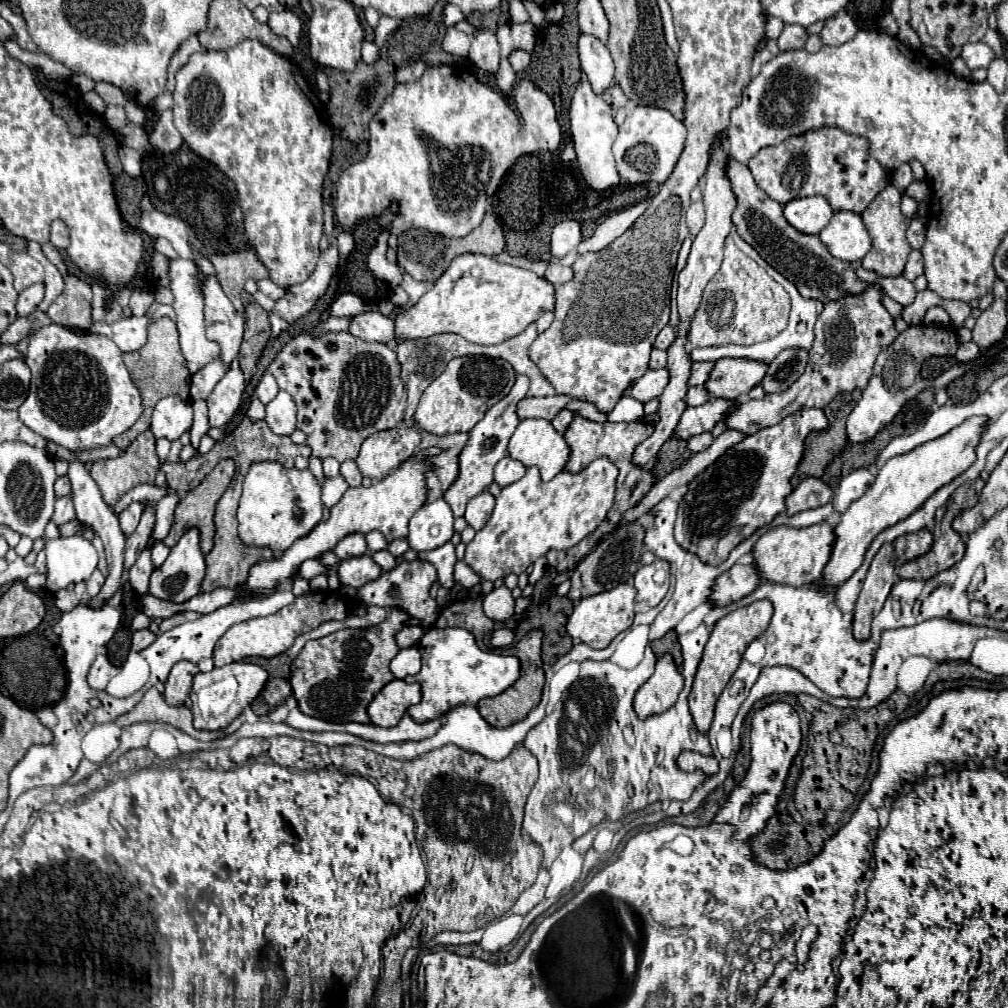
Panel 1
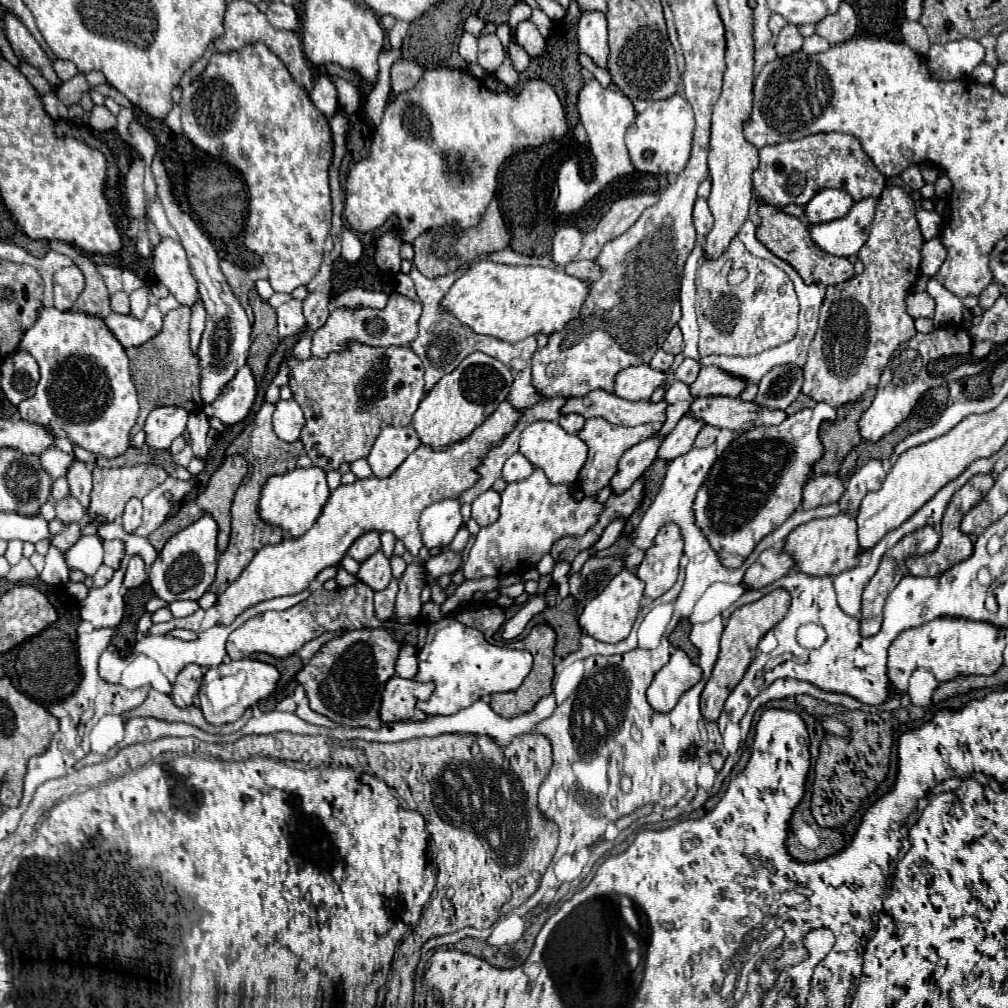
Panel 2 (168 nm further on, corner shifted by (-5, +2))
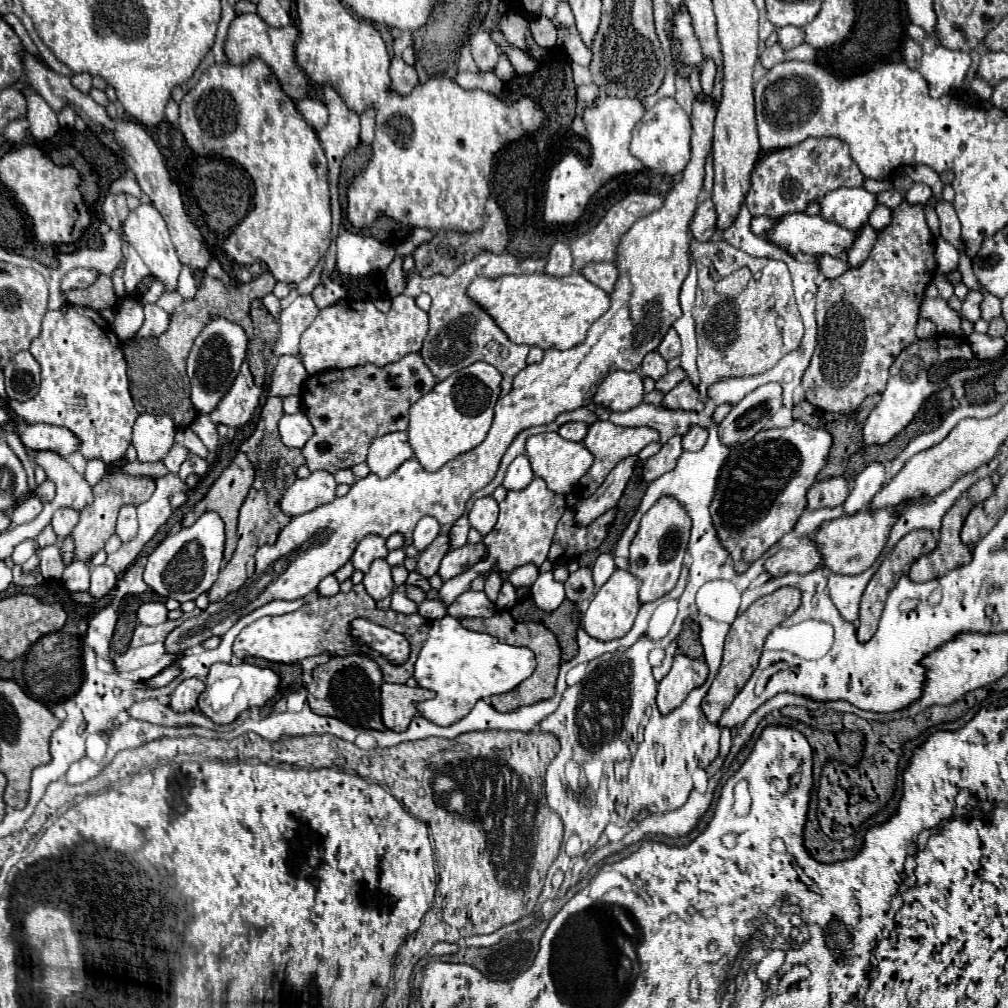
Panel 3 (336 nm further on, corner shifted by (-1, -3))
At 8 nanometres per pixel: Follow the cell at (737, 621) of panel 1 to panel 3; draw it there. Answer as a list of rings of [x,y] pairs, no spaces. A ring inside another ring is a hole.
[[[786,586],[780,588],[768,596],[758,598],[754,604],[750,604],[750,608],[742,614],[736,616],[736,620],[732,622],[732,628],[726,636],[726,646],[724,646],[724,660],[720,666],[720,672],[716,676],[716,680],[712,682],[704,702],[702,702],[702,710],[706,714],[706,718],[710,722],[718,722],[722,712],[732,704],[734,696],[744,688],[744,684],[748,682],[748,678],[752,676],[754,668],[758,666],[762,648],[764,648],[764,640],[766,636],[772,632],[772,628],[776,628],[782,620],[786,620],[788,616],[792,616],[796,612],[796,608],[800,606],[800,592],[798,588]]]

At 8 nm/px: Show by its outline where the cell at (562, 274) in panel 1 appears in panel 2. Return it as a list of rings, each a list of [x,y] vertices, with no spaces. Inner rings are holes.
[[[572,261],[564,267],[564,271],[568,275],[574,275],[576,279],[582,279],[584,283],[590,283],[590,281],[596,281],[600,277],[600,269],[594,261]]]

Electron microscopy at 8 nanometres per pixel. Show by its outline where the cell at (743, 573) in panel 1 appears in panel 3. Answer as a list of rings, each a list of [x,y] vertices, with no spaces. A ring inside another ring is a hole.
[[[808,536],[802,538],[798,546],[794,548],[788,548],[788,550],[782,548],[778,554],[768,558],[764,564],[766,572],[770,572],[772,576],[784,576],[788,572],[808,574],[816,570],[818,566],[822,566],[822,554],[818,546],[814,544],[814,540]]]

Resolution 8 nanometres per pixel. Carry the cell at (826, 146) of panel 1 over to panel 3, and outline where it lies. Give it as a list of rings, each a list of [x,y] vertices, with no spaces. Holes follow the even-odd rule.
[[[808,138],[796,146],[772,152],[756,164],[750,176],[750,190],[744,198],[752,216],[780,218],[790,212],[804,212],[810,202],[820,202],[826,192],[840,186],[862,186],[864,176],[850,158],[848,144],[840,138]]]

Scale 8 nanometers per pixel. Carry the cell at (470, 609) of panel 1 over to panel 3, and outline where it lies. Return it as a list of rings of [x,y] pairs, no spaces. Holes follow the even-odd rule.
[[[498,610],[494,616],[490,618],[464,618],[462,626],[468,630],[476,630],[476,632],[486,632],[492,634],[496,638],[500,638],[506,644],[514,644],[514,646],[523,646],[530,648],[536,654],[536,670],[532,672],[530,678],[526,678],[522,684],[518,684],[514,690],[506,692],[506,694],[498,694],[490,698],[490,704],[498,710],[498,712],[510,712],[516,710],[520,706],[528,706],[528,704],[536,704],[540,700],[552,698],[556,692],[556,678],[558,678],[558,670],[560,670],[560,646],[556,636],[538,622],[516,622],[508,610]]]

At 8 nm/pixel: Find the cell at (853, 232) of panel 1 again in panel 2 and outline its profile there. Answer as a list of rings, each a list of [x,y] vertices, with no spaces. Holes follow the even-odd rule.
[[[862,199],[852,205],[848,215],[820,223],[810,225],[810,235],[814,243],[830,253],[840,257],[852,257],[858,255],[858,251],[864,247],[868,235],[870,235],[870,221],[874,217],[874,205],[878,199]]]

